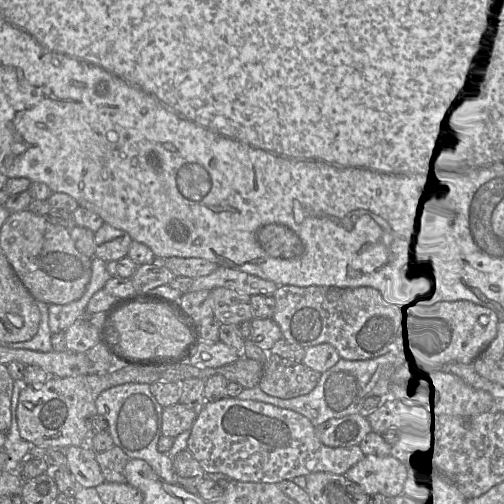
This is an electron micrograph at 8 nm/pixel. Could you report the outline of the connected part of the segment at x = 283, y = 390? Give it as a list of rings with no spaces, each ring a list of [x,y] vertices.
[[[270,357],[263,364],[258,387],[270,396],[291,399],[310,393],[319,383],[321,374],[302,363],[283,366]]]

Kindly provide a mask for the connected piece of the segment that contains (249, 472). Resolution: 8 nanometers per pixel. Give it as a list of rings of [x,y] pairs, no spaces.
[[[230,397],[205,402],[191,428],[187,450],[206,473],[222,473],[235,481],[257,483],[279,483],[316,472],[344,475],[365,457],[358,445],[340,448],[324,445],[317,436],[316,427],[298,412],[269,403]]]

